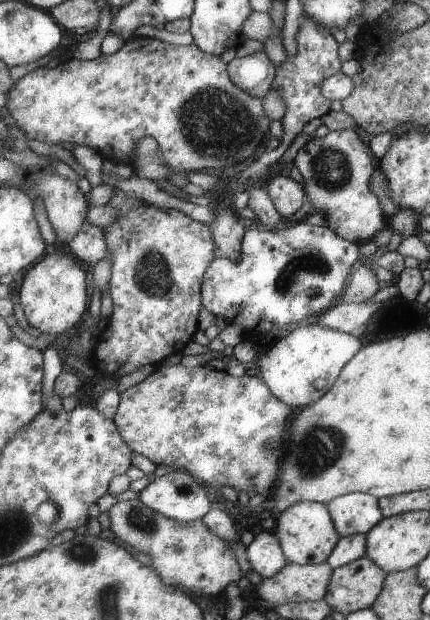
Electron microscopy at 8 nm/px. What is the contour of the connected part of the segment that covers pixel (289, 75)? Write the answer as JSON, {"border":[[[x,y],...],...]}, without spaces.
{"border":[[[313,16],[300,17],[299,29],[295,34],[298,51],[295,56],[289,56],[277,67],[276,74],[272,80],[272,87],[279,90],[281,98],[286,106],[284,117],[281,120],[283,131],[283,144],[273,150],[271,154],[263,154],[259,158],[259,164],[275,164],[289,150],[289,147],[299,132],[304,132],[305,126],[311,121],[318,120],[331,111],[331,103],[321,92],[321,86],[325,78],[341,72],[341,58],[339,58],[339,42],[330,30],[323,28],[321,22],[317,22]]]}

